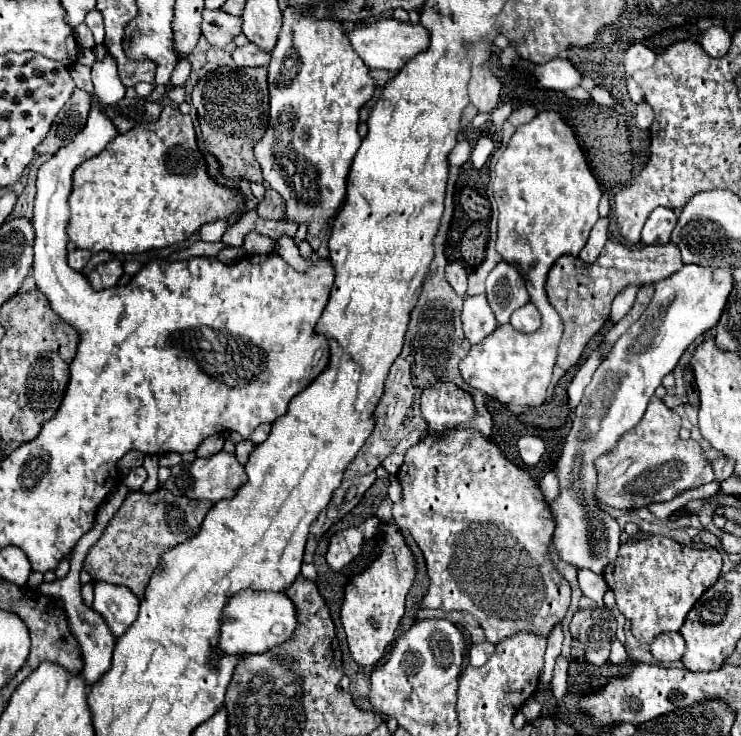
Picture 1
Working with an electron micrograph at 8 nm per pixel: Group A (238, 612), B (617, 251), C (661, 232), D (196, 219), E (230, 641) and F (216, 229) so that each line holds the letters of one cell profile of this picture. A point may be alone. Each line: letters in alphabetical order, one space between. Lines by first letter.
A E
B
C
D
F

